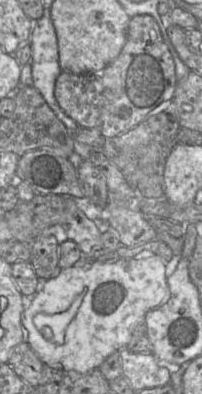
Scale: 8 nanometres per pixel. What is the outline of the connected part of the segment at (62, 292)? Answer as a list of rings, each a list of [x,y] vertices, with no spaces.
[[[152,255],[150,257],[140,259],[120,259],[115,263],[92,263],[91,266],[85,267],[72,266],[60,269],[57,276],[54,276],[48,280],[39,278],[39,286],[37,292],[34,294],[33,302],[29,308],[23,311],[21,318],[22,325],[28,330],[29,333],[27,343],[43,364],[55,369],[60,369],[65,373],[69,371],[76,371],[84,374],[93,369],[99,368],[104,360],[112,353],[126,348],[133,336],[135,326],[140,320],[145,319],[147,312],[157,308],[161,304],[164,304],[169,299],[169,288],[165,272],[166,263],[163,261],[163,259],[157,255]]]

